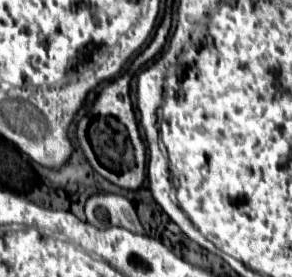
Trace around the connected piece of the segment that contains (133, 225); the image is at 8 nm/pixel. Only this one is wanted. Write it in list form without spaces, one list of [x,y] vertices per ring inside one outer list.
[[[117,194],[91,196],[85,204],[85,216],[89,224],[101,230],[111,226],[121,226],[129,232],[145,236],[145,230],[137,218],[133,204],[123,196],[117,196]]]

